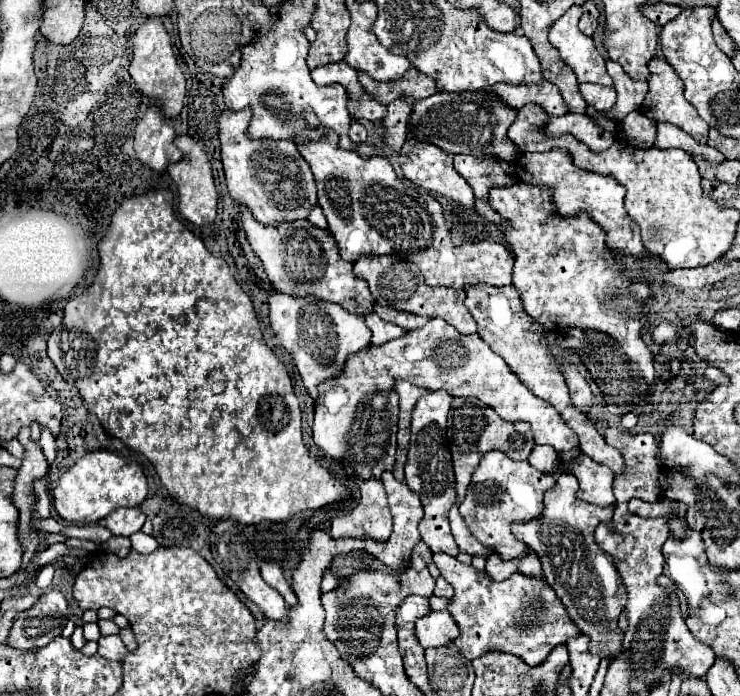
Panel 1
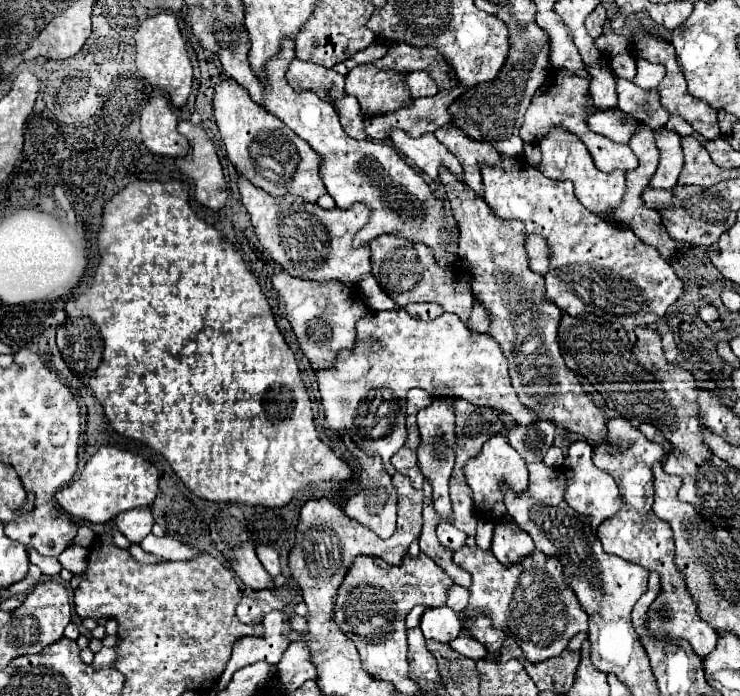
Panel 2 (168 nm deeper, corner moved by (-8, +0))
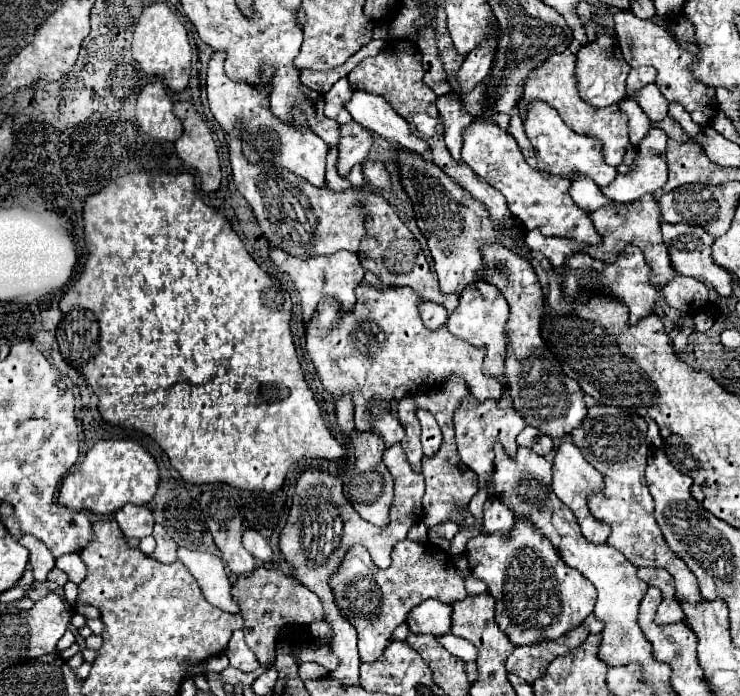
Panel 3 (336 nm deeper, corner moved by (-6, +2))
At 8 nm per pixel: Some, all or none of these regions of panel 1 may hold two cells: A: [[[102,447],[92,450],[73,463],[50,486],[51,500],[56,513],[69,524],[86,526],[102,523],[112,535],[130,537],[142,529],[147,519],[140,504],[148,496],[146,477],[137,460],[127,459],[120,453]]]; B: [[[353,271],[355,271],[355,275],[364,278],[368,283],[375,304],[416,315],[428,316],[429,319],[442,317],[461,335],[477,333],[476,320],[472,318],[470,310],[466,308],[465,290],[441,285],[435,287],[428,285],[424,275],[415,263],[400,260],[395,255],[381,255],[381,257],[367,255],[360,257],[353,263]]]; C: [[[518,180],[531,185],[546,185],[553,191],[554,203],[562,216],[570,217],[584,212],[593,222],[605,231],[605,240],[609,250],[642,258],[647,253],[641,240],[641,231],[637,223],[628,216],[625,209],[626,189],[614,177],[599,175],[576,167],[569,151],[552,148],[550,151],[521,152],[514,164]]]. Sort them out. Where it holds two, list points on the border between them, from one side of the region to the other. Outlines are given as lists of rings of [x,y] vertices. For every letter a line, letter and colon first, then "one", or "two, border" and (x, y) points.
A: two, border (138, 507), (115, 508), (102, 522)
B: one
C: one

